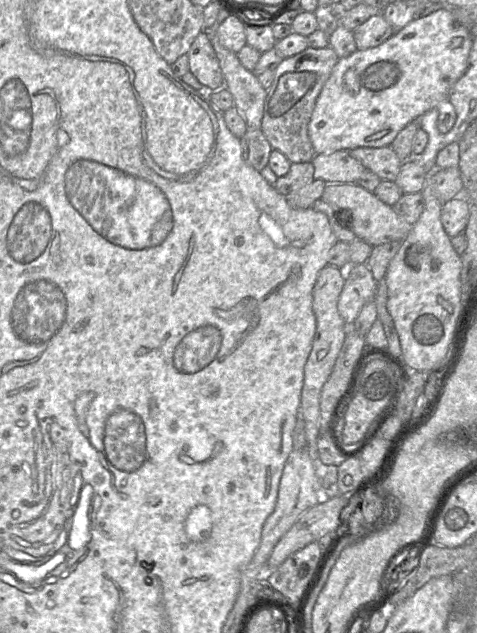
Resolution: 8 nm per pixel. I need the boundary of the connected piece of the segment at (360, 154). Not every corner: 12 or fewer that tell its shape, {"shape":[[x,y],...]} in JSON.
{"shape":[[390,146],[349,151],[367,170],[395,182],[402,161]]}

